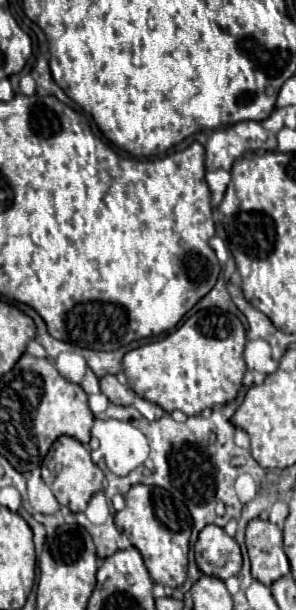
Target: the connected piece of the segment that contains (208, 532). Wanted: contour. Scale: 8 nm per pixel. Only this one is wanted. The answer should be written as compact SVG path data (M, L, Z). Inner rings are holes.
M206 526L200 532L198 542L194 544L194 552L198 568L204 574L216 576L220 580L236 576L242 568L242 554L238 542L230 538L220 526Z

